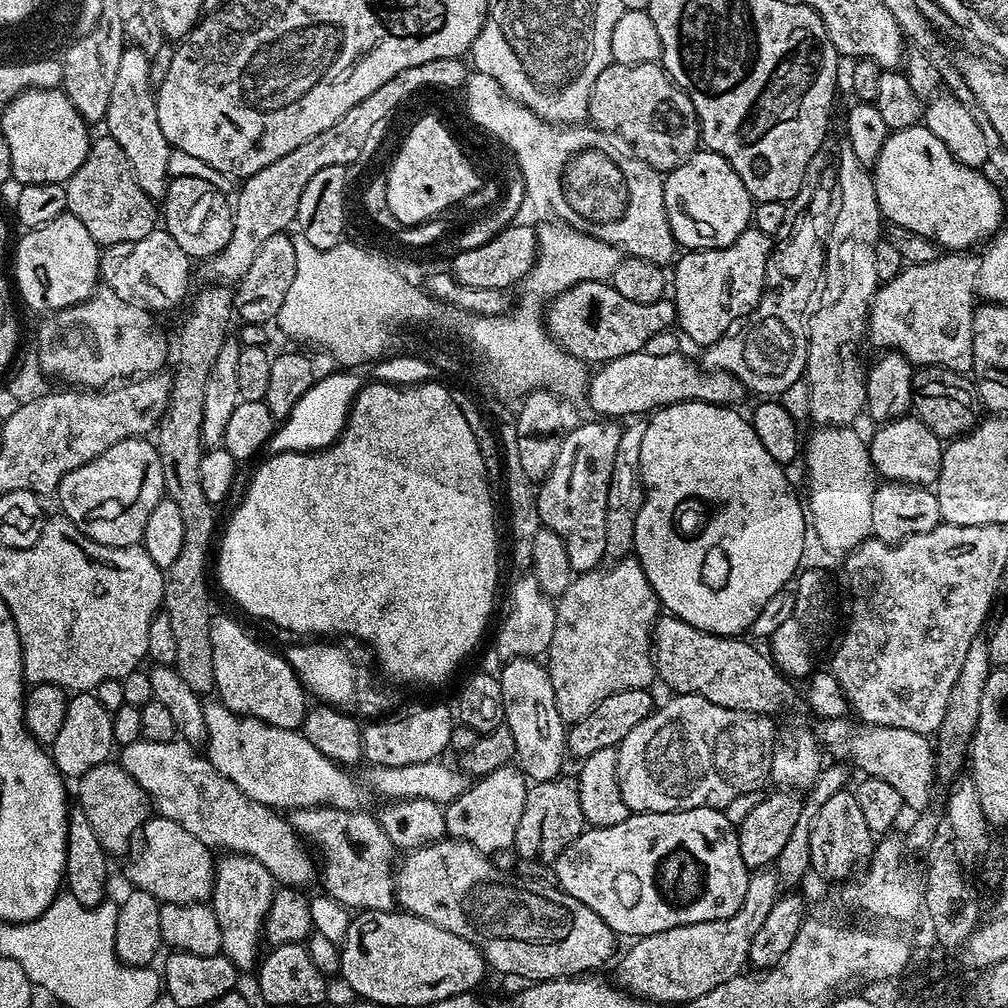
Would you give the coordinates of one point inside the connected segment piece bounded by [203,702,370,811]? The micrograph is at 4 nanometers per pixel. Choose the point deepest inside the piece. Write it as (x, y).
(278, 767)

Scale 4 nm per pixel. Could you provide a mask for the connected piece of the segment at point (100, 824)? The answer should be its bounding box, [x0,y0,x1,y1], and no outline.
[74,762,150,854]

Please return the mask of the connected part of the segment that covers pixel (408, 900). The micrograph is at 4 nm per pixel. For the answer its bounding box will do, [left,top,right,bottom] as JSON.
[394,840,617,982]

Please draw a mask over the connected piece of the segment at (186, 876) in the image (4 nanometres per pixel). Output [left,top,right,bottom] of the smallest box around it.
[124,814,213,904]

